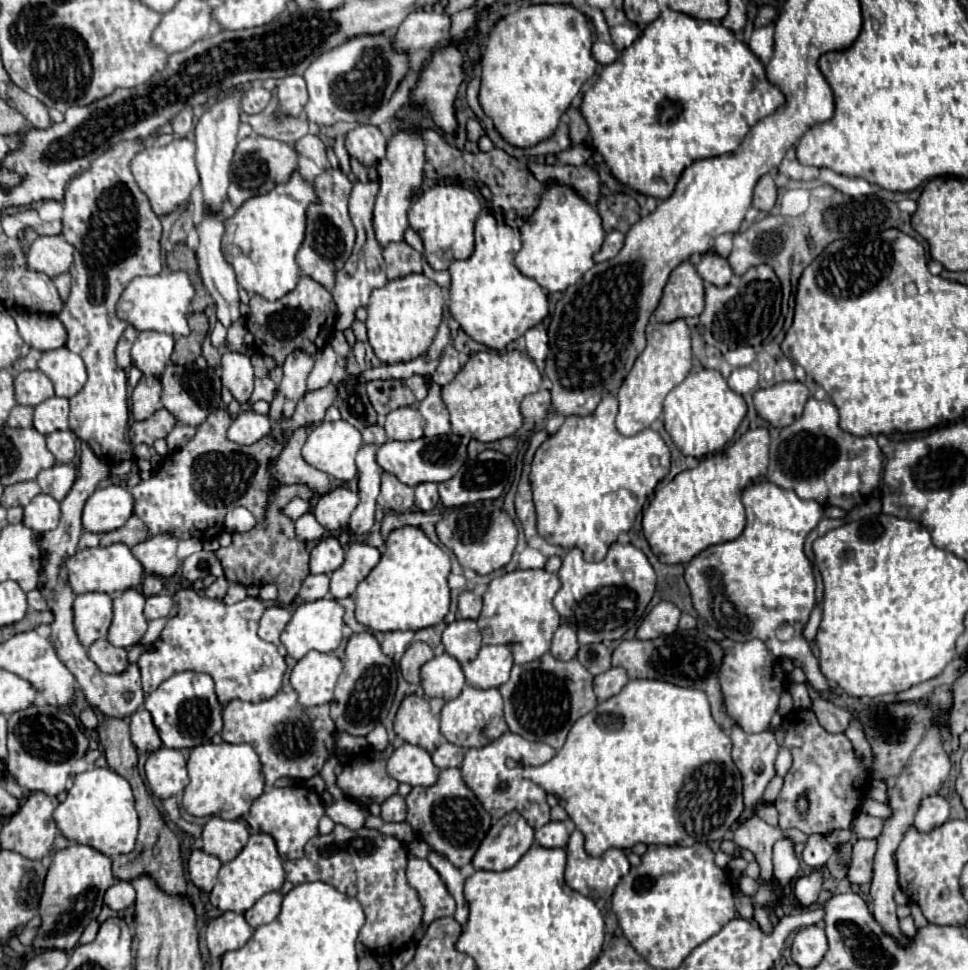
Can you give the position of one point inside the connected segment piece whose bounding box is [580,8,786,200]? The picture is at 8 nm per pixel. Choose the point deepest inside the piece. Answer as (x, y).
(687, 89)

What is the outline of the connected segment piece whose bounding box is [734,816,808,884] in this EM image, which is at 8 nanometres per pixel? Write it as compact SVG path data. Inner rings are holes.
M752 816L750 820L746 820L734 832L734 842L756 856L756 862L760 866L760 884L768 884L772 878L772 846L784 834L796 834L796 842L804 842L808 838L800 830L774 828L764 820L760 820L758 816Z

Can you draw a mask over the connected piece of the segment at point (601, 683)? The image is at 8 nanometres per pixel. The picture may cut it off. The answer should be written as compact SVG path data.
M610 668L594 678L594 694L598 696L600 702L616 696L624 684L628 682L628 674L622 668Z

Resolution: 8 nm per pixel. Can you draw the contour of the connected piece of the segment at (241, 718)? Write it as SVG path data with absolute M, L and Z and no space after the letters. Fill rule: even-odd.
M278 692L270 700L252 704L242 700L232 700L224 708L224 742L240 744L248 742L256 750L262 762L262 772L266 776L266 786L274 786L274 782L282 776L308 780L320 774L322 766L334 756L338 730L330 718L330 706L302 706L298 702L296 692Z

